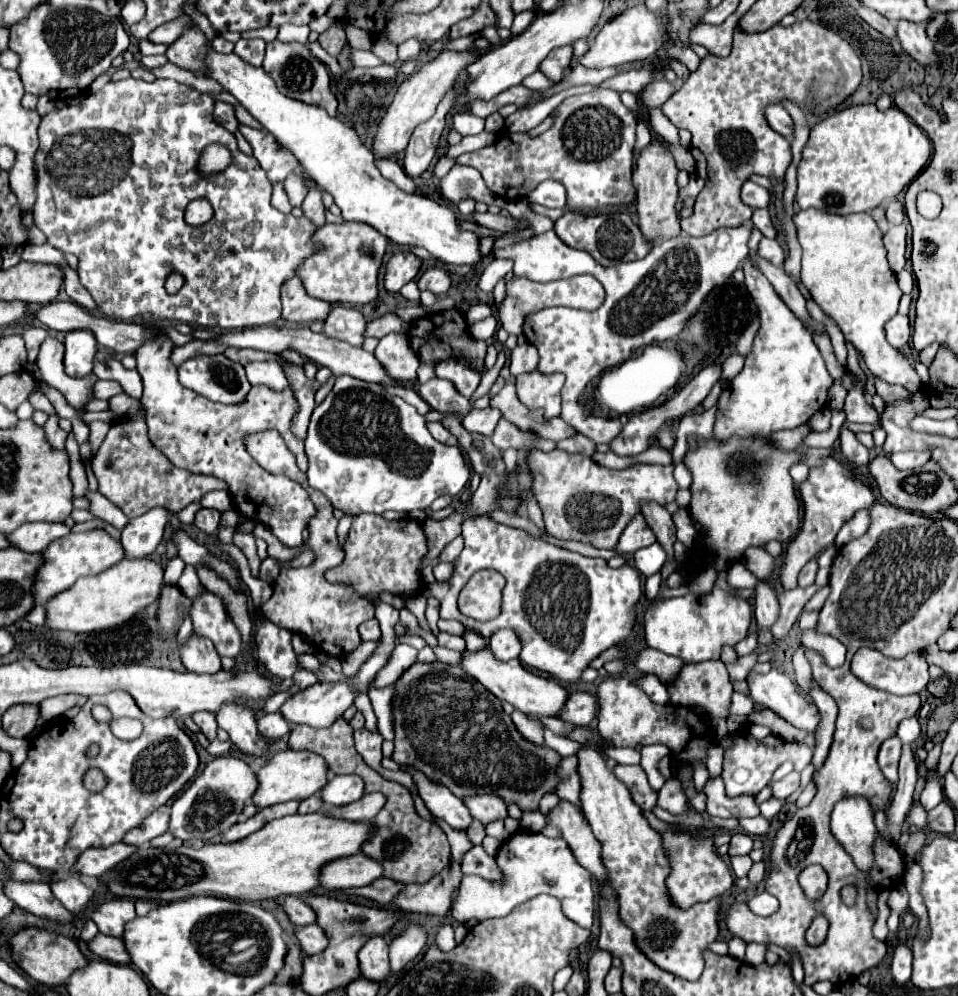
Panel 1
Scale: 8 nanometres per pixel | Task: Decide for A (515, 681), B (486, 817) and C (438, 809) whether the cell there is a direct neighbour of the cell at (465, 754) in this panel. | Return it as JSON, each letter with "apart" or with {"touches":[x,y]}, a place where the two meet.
{"A":{"touches":[480,683]},"B":{"touches":[487,794]},"C":{"touches":[433,781]}}

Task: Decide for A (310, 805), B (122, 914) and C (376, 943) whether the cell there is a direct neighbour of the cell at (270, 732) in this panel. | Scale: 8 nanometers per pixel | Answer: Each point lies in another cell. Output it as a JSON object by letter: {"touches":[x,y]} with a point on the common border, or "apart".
{"A":"apart","B":"apart","C":"apart"}

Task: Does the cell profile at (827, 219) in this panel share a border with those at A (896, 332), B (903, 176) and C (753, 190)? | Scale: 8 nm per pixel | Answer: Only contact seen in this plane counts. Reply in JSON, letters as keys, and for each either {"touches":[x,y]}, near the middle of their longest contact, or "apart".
{"A":{"touches":[885,334]},"B":{"touches":[832,212]},"C":"apart"}

